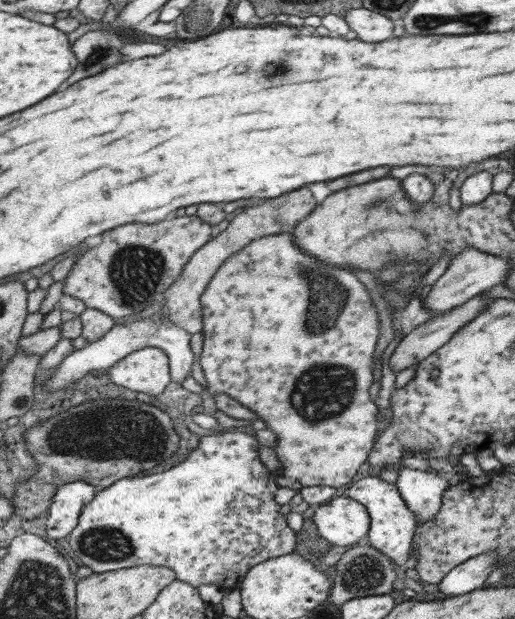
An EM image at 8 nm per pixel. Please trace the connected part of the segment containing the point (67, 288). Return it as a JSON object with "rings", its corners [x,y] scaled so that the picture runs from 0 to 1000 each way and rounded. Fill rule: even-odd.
{"rings":[[[379,347],[315,355],[297,362],[241,362],[233,368],[217,368],[198,381],[198,391],[163,402],[159,412],[148,418],[122,452],[120,472],[159,485],[167,496],[192,501],[217,514],[256,511],[309,483],[311,473],[338,456],[375,407],[412,384],[410,375],[410,365],[390,359]]]}

